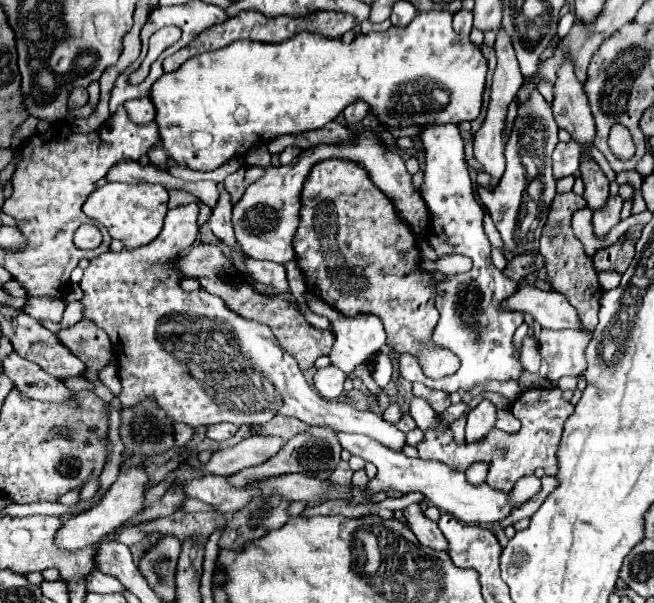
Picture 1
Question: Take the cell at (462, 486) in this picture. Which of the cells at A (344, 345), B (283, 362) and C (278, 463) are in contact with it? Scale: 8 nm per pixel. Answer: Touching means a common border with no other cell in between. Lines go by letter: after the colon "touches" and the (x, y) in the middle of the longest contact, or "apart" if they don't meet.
A: apart
B: touches (369, 437)
C: touches (337, 440)

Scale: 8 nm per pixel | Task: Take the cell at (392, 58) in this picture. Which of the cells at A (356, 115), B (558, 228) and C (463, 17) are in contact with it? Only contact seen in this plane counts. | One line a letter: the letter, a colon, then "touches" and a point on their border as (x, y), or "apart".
A: touches (356, 101)
B: apart
C: touches (455, 30)

